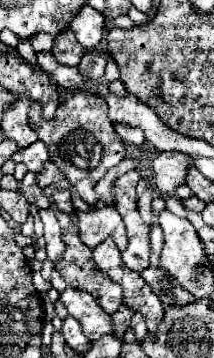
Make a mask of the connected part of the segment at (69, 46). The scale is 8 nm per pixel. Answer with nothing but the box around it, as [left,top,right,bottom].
[53,30,83,66]

